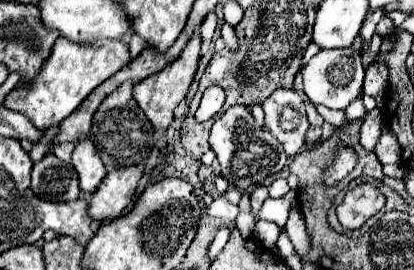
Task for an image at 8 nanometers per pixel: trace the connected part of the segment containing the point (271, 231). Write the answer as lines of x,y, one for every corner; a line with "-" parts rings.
257,219
255,223
255,237
257,241
265,247
265,249
271,249
275,243
277,243
277,237
279,237
279,227
271,221
263,221
263,219

